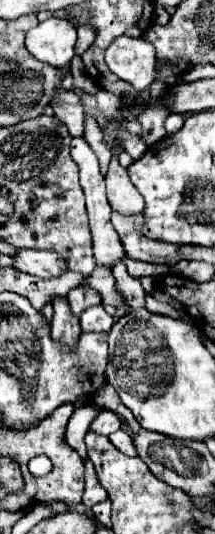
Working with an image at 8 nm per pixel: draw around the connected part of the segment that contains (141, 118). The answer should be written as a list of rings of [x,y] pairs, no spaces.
[[[148,108],[144,112],[140,112],[136,116],[136,120],[140,122],[142,126],[142,134],[140,138],[144,140],[146,146],[152,146],[156,142],[160,142],[164,136],[166,136],[166,130],[164,130],[164,118],[168,116],[170,112],[164,110],[164,108]]]

